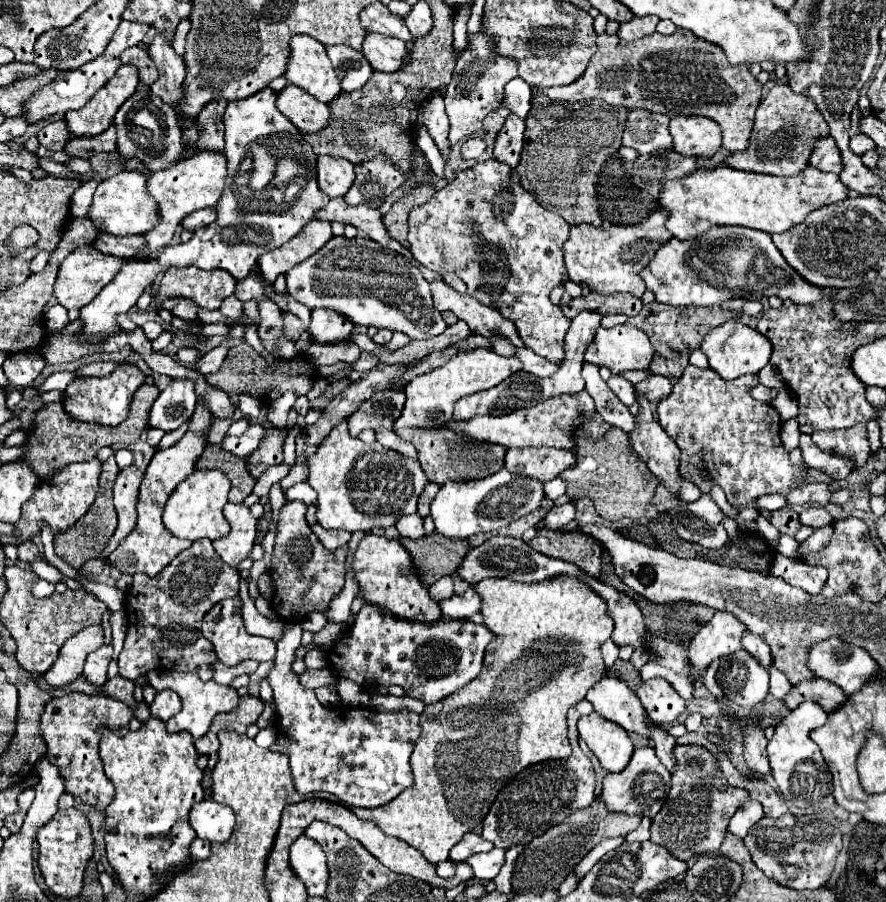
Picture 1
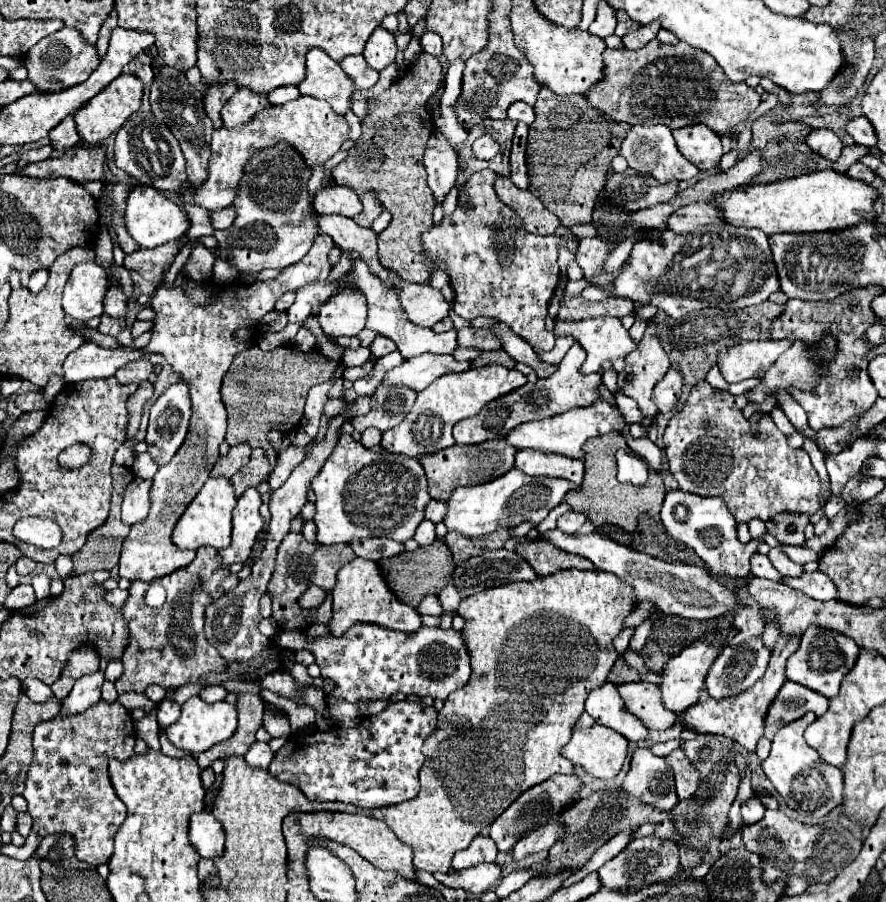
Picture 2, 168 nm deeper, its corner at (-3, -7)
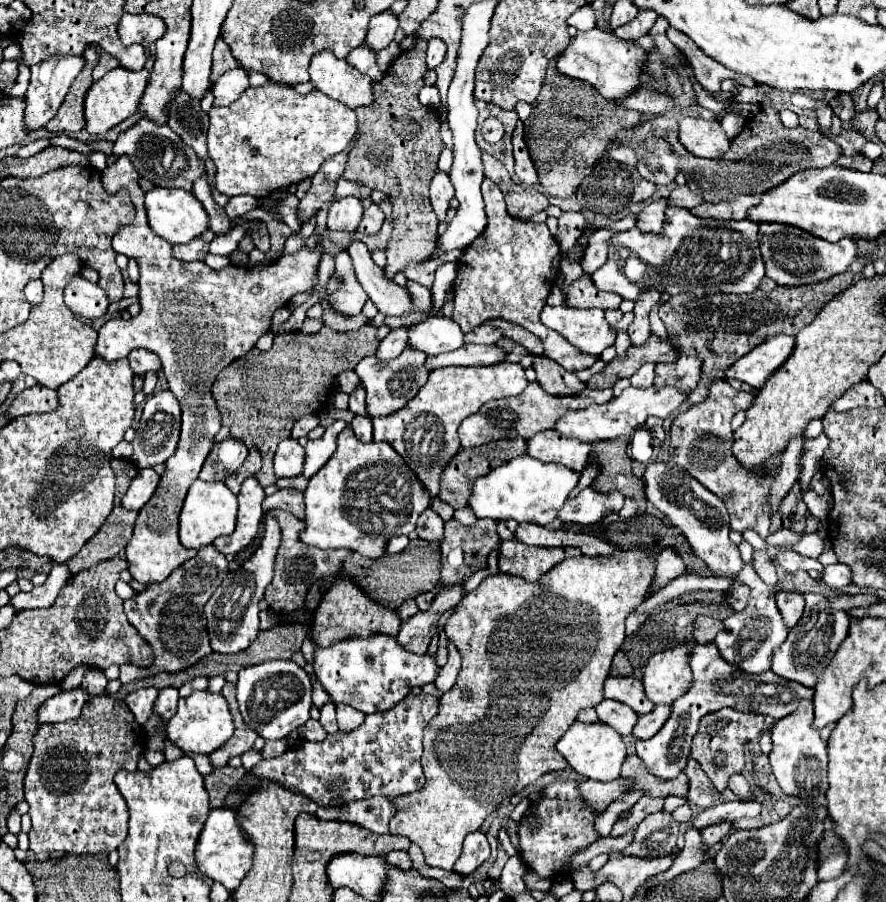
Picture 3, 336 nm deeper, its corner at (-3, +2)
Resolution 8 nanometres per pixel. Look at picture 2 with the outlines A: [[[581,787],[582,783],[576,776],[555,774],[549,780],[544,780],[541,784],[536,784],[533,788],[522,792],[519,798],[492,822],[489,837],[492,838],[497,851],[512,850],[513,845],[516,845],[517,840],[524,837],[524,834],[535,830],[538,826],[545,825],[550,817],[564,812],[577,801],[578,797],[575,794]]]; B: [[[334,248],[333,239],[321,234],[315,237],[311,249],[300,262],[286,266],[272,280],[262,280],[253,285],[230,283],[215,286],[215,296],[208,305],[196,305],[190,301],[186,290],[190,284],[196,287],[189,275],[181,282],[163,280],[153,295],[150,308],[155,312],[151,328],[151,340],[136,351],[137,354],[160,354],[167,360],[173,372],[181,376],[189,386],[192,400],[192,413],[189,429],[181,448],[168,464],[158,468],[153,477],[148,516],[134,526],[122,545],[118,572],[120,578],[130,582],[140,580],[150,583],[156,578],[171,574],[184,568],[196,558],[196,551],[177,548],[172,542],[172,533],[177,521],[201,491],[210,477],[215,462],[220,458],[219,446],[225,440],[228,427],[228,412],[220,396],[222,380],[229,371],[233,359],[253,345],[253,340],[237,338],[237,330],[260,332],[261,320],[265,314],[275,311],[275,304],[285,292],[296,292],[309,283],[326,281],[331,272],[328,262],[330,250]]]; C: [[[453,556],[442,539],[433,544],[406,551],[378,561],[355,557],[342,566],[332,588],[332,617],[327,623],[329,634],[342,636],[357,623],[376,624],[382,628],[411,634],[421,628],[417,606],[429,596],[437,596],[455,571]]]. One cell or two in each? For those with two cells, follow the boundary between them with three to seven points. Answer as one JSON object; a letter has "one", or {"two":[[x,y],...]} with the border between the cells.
{"A":"one","B":"one","C":{"two":[[376,561],[375,563],[389,589],[401,601],[415,608]]}}

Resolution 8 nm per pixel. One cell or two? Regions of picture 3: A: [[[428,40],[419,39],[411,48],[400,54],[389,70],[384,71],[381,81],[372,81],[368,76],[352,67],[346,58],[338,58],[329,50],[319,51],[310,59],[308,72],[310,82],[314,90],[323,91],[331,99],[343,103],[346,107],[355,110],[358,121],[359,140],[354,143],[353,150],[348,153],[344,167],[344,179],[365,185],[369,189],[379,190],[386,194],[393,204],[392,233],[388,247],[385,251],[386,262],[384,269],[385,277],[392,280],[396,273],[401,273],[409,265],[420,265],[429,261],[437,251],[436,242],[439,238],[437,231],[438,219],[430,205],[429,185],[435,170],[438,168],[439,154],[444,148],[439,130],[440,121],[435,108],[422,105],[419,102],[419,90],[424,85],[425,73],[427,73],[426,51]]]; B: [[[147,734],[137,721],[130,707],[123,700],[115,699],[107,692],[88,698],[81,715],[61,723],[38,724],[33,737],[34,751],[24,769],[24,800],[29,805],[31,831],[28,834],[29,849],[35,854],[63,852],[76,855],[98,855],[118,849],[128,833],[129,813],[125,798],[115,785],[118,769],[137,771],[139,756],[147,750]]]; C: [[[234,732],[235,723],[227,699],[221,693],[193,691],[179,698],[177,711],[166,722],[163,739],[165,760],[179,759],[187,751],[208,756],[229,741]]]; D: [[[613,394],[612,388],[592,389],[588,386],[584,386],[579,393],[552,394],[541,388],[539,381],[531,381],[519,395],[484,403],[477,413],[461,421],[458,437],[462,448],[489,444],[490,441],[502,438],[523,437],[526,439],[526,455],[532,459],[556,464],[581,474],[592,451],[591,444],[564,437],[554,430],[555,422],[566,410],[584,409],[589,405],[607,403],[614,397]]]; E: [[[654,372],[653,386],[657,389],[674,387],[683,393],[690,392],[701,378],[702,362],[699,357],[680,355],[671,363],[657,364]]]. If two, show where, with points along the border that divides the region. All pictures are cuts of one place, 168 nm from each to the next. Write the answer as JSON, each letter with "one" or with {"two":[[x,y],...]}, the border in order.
{"A":{"two":[[373,81],[371,84],[372,100],[355,110]]},"B":"one","C":{"two":[[165,734],[174,744],[184,752]]},"D":{"two":[[553,429],[541,430],[526,439]]},"E":"one"}

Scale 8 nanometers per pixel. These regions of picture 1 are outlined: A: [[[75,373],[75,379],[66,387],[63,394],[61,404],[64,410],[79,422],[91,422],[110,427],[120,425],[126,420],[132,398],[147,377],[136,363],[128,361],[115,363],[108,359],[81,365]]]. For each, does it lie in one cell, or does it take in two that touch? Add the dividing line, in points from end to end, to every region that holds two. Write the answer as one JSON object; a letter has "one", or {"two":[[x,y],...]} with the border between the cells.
{"A":{"two":[[118,363],[104,376],[76,376]]}}

